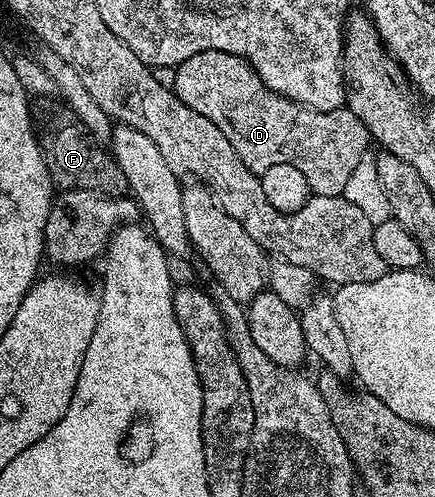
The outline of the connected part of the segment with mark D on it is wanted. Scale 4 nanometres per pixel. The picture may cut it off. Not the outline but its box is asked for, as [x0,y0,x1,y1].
[171,49,371,196]

